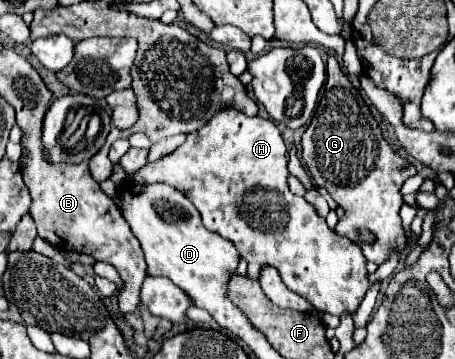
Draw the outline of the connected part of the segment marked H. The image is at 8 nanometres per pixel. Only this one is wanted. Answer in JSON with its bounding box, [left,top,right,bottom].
[130,108,368,316]

